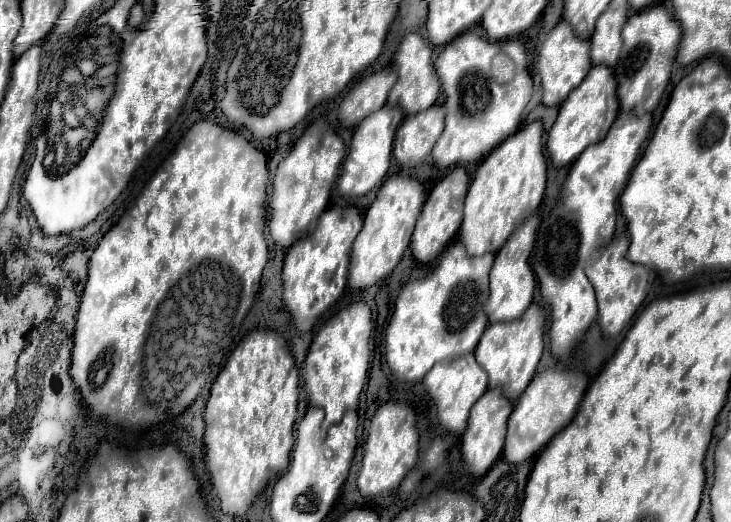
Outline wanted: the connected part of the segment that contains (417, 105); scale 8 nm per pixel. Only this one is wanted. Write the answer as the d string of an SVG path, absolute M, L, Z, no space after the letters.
M407 34L399 44L393 60L393 68L397 72L397 82L387 98L389 106L401 106L407 114L417 114L429 106L433 106L439 98L439 78L431 60L433 52L427 42L419 34Z

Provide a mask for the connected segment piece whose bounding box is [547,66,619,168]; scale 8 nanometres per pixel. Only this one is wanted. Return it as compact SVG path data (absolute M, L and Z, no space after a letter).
M593 66L585 76L585 82L581 82L581 86L577 86L577 90L573 90L573 94L569 94L569 98L561 104L559 116L553 128L549 130L547 152L551 156L553 166L561 168L573 164L589 144L605 138L617 118L617 112L617 80L613 76L613 70L607 66Z

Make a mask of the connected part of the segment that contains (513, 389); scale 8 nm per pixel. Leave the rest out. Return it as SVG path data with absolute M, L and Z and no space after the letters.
M531 304L529 310L525 310L525 314L517 318L517 322L497 322L487 326L485 334L477 344L475 358L477 364L489 376L489 388L501 388L503 396L509 400L517 400L521 396L541 360L543 332L545 332L545 312L541 306L535 304Z

